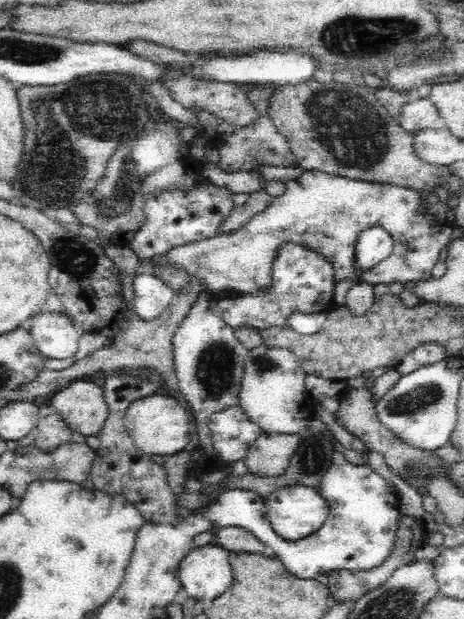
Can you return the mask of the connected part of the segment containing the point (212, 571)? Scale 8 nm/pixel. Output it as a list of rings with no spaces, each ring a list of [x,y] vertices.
[[[217,543],[194,547],[180,561],[177,578],[182,595],[196,602],[214,600],[234,582],[228,564],[228,551]]]

